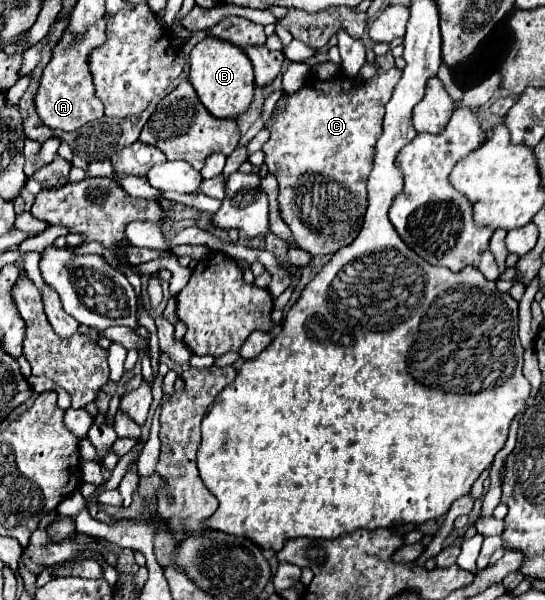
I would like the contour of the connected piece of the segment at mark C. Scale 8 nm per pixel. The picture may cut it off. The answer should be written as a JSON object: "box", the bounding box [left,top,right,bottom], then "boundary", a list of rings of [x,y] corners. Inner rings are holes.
{"box":[263,69,399,255],"boundary":[[[391,69],[369,81],[355,81],[347,77],[321,81],[309,77],[305,87],[289,95],[285,113],[267,123],[271,137],[263,145],[265,163],[279,181],[281,217],[289,225],[293,239],[303,251],[311,255],[331,255],[357,237],[367,209],[365,185],[371,173],[371,161],[375,157],[375,141],[383,133],[385,105],[391,99],[399,77],[399,69]]]}

